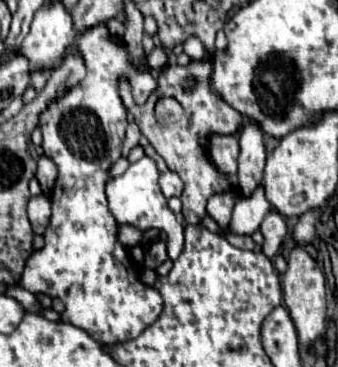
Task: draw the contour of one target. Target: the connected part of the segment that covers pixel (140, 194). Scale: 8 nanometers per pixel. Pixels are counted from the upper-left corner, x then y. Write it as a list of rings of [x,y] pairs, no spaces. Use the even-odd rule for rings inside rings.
[[[142,157],[140,161],[132,163],[124,175],[110,179],[106,183],[106,197],[108,197],[108,207],[112,211],[112,215],[116,217],[116,221],[120,225],[132,225],[138,231],[148,231],[148,229],[160,229],[166,233],[168,239],[168,257],[176,259],[182,251],[182,243],[184,243],[184,227],[176,221],[174,213],[168,207],[166,197],[160,191],[158,185],[158,177],[160,171],[156,167],[156,163],[150,157]]]

